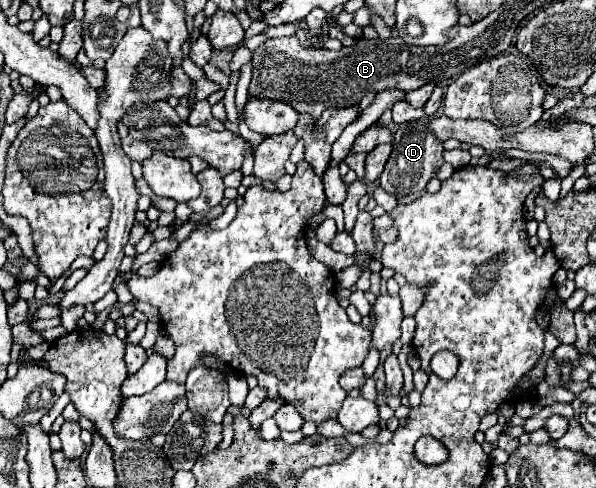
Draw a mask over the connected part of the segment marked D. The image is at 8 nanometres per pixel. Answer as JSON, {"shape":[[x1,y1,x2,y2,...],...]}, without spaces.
{"shape":[[422,118,416,122,404,122,394,132,392,156,388,158,388,164,380,174,378,182,392,196,406,196,410,192,424,190,428,180,436,176,442,164,444,164,444,144,436,140,436,134,430,130,430,120]]}

